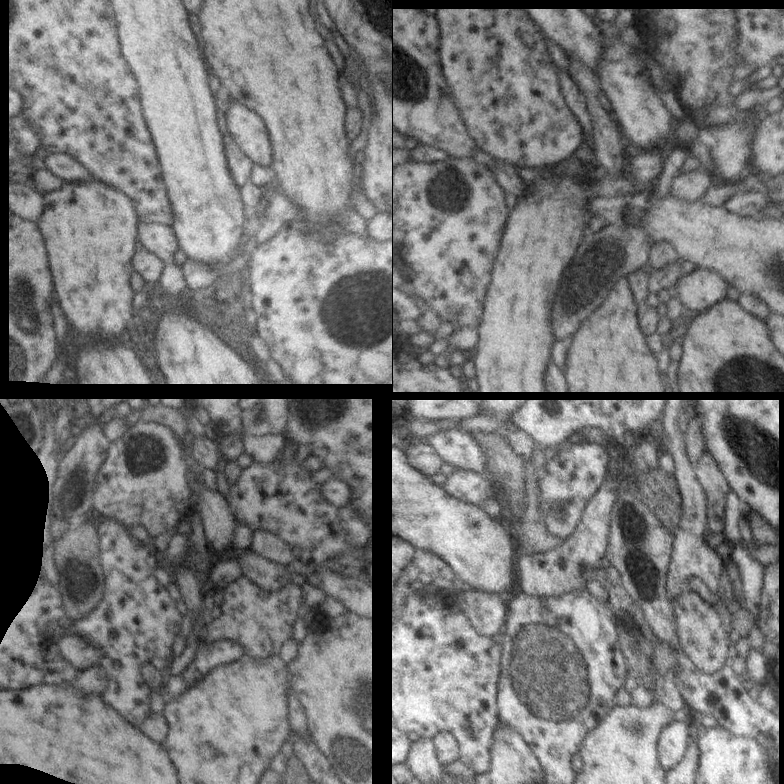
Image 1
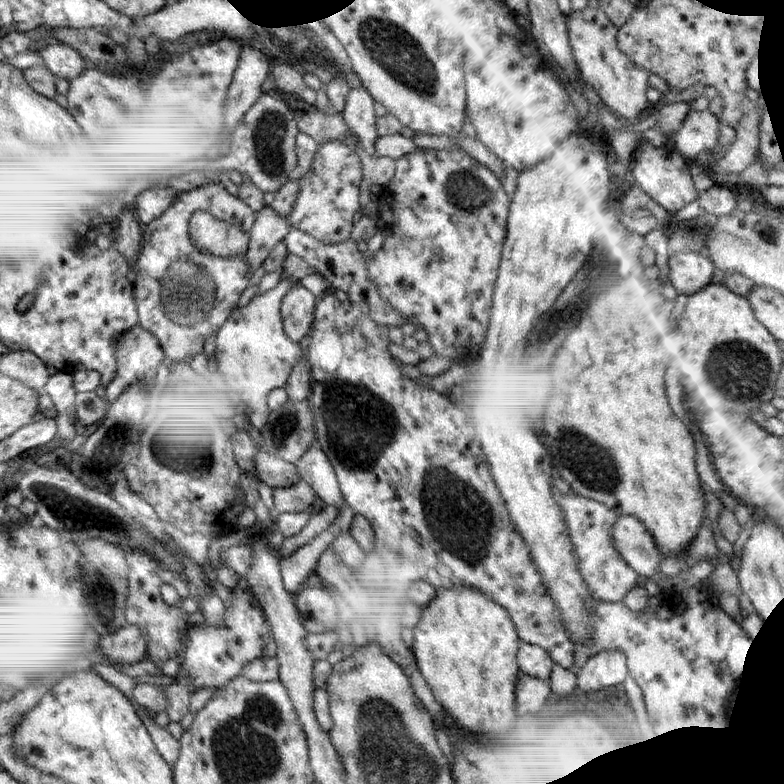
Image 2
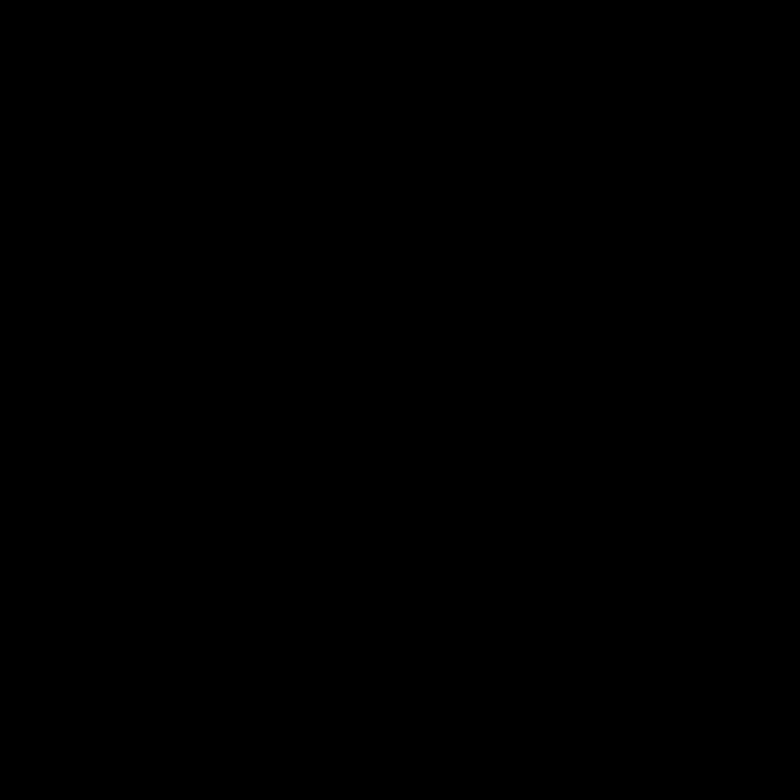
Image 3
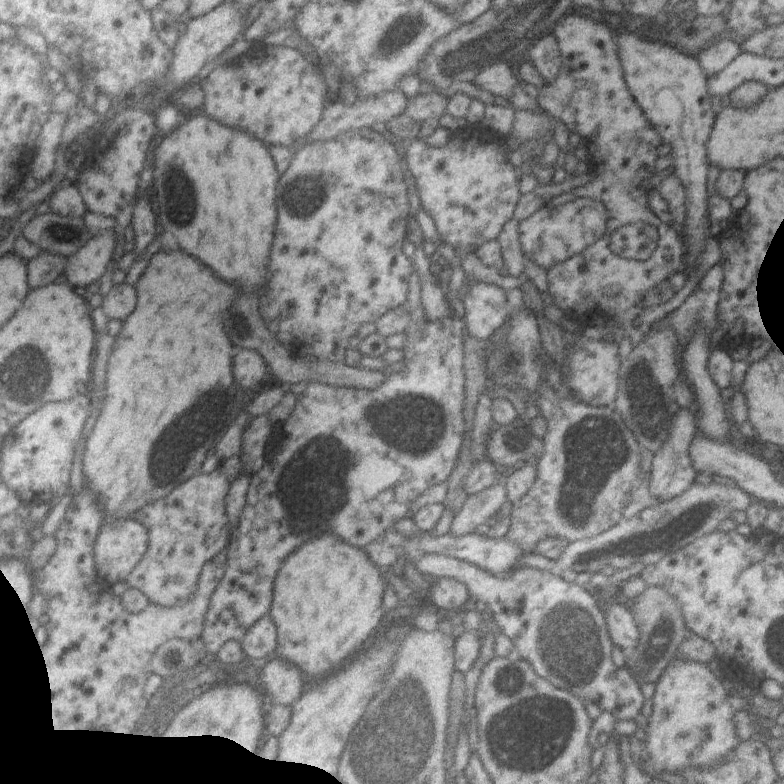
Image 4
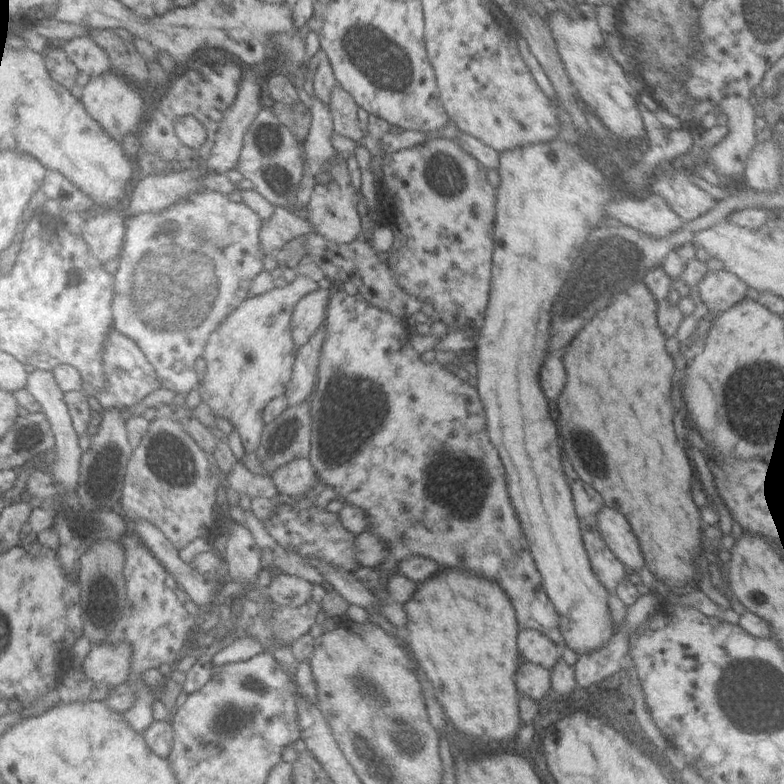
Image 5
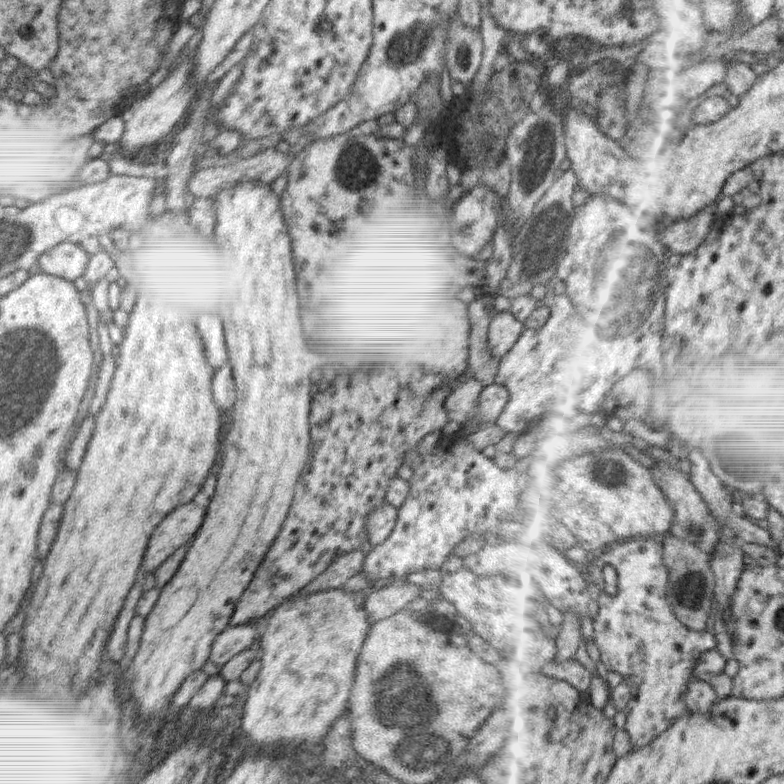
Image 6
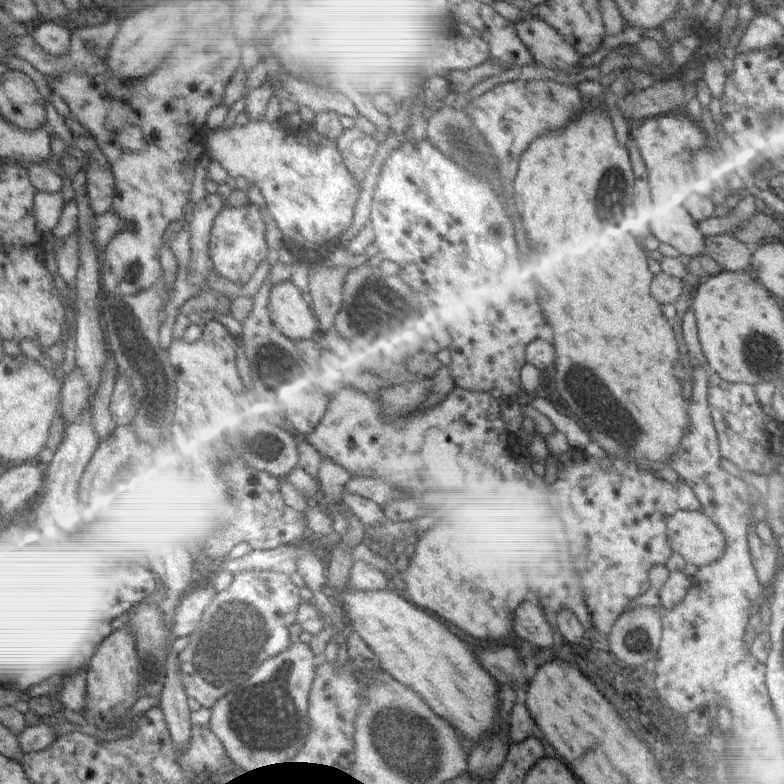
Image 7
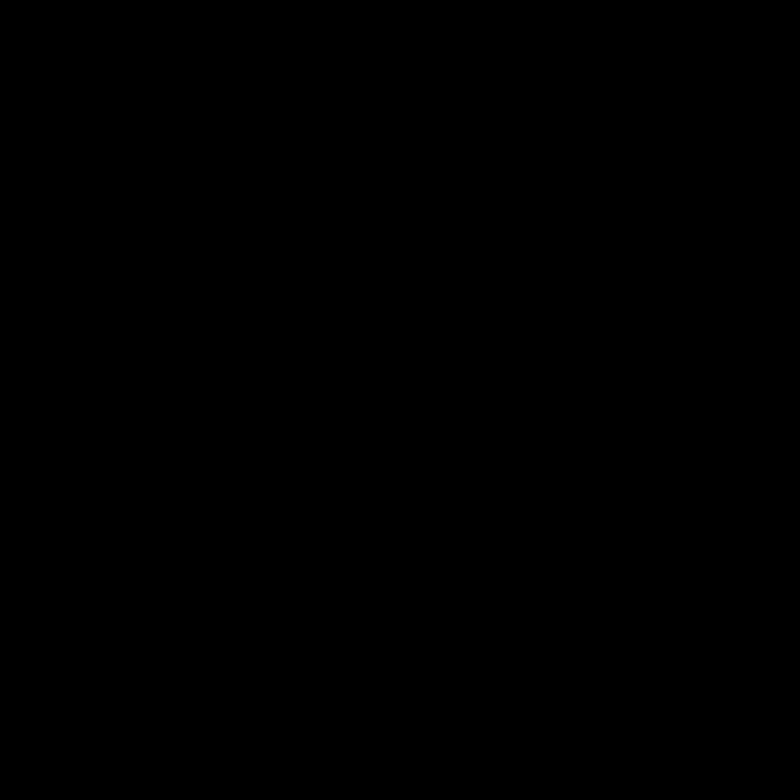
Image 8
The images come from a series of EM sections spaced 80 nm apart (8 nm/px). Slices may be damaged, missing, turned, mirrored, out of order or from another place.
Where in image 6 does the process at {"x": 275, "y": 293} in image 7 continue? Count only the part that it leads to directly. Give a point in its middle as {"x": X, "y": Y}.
{"x": 503, "y": 333}

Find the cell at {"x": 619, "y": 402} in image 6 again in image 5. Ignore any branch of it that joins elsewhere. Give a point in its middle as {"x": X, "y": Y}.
{"x": 130, "y": 378}

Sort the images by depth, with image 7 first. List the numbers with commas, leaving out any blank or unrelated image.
7, 4, 2, 5, 1, 6

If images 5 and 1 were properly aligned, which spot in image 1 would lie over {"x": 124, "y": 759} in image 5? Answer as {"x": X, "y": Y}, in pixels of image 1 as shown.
{"x": 113, "y": 738}

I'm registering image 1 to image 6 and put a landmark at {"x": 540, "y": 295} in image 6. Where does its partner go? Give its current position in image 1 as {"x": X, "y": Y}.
{"x": 635, "y": 704}

